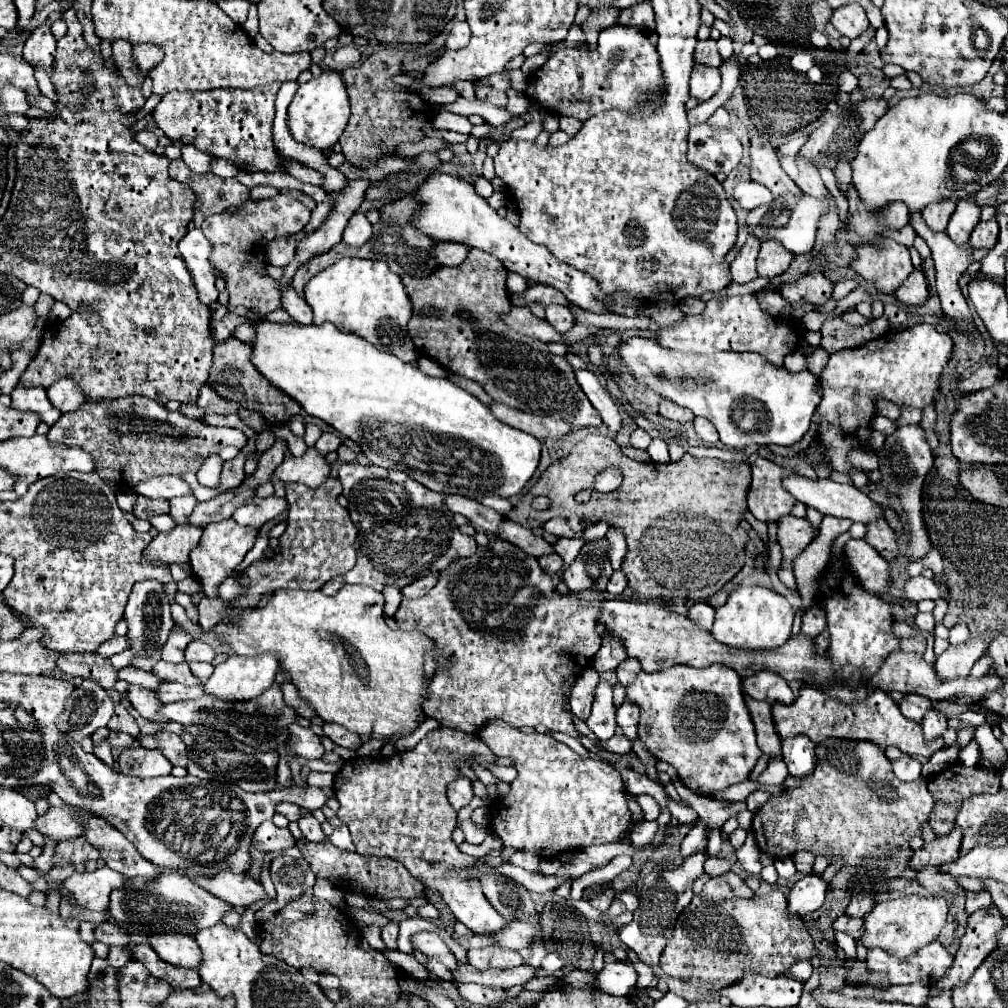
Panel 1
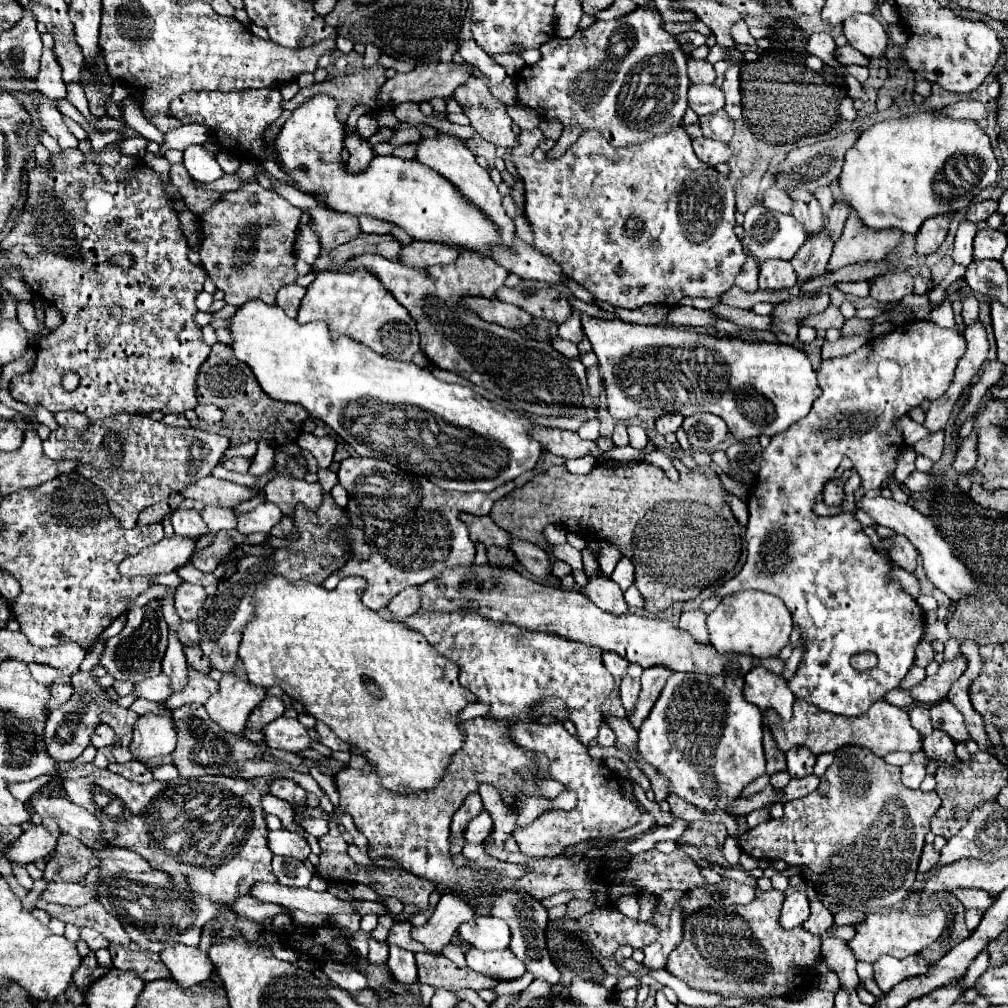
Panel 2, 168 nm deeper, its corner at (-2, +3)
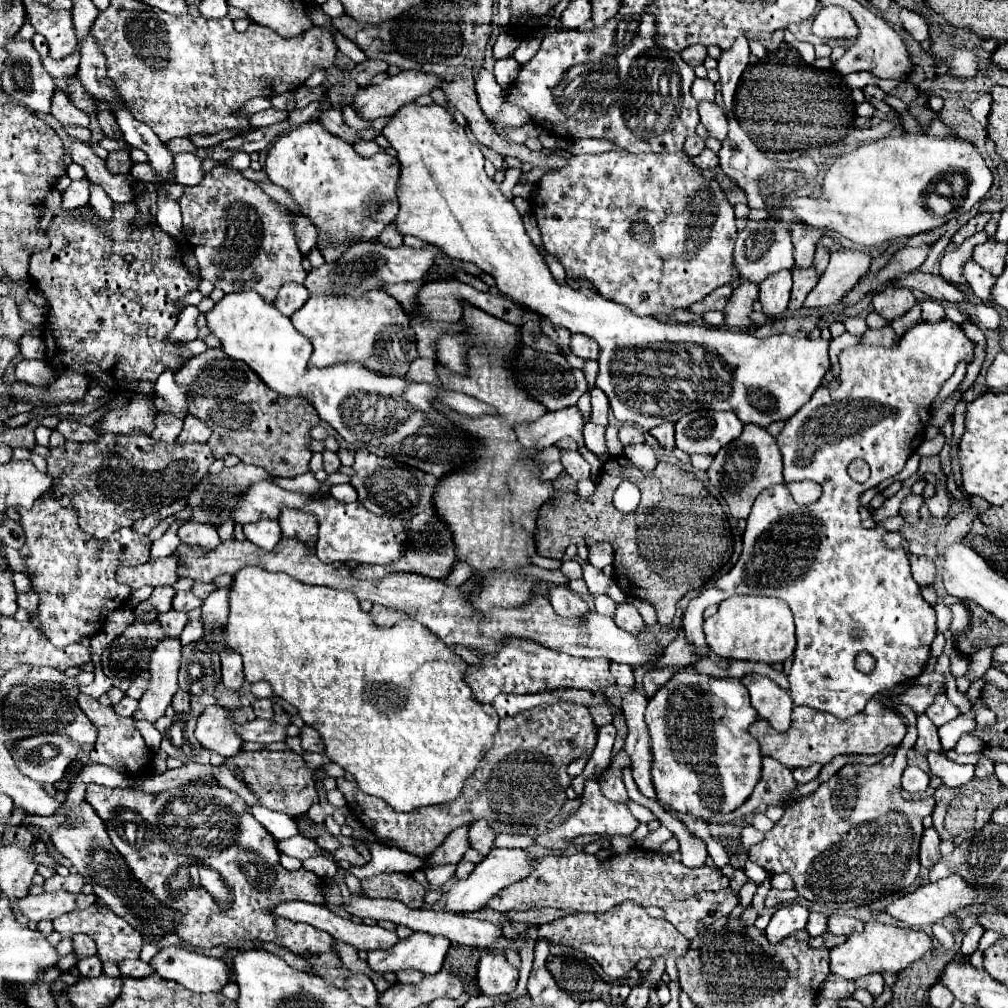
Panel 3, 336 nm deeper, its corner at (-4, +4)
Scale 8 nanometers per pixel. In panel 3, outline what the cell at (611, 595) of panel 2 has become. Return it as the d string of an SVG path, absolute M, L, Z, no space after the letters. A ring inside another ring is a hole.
M628 603L618 605L614 621L616 621L616 625L618 625L620 629L630 631L630 633L634 633L634 635L638 635L638 633L642 633L642 631L646 629L646 623L644 623L642 615L638 613L638 609L636 609L634 605L628 605Z

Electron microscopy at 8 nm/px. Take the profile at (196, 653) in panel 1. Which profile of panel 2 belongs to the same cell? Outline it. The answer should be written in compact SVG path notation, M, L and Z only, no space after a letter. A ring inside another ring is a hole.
M182 622L180 628L178 628L178 636L188 646L198 646L200 644L200 632L198 632L196 622Z

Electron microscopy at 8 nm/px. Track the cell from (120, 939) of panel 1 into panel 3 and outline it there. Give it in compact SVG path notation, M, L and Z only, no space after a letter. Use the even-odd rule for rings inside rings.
M74 935L72 937L72 945L74 945L76 959L84 959L84 957L96 955L96 947L92 943L92 937L88 937L88 935Z

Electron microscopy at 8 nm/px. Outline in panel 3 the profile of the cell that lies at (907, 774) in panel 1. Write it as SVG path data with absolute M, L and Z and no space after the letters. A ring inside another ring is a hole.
M906 767L902 773L902 787L910 793L924 791L928 787L928 781L930 781L930 777L918 767Z

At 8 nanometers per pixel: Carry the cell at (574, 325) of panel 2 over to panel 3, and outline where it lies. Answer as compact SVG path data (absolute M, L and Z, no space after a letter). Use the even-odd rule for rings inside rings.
M572 335L572 341L570 341L570 347L572 347L572 353L582 357L584 361L598 361L598 343L594 343L594 339L586 337L586 335Z

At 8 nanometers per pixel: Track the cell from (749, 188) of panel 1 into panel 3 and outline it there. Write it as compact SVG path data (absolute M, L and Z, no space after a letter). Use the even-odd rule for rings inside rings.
M890 135L880 141L870 141L854 151L838 157L828 169L822 191L818 197L798 197L790 201L792 211L802 217L804 223L820 227L824 231L838 231L842 237L868 247L880 247L894 239L908 239L912 235L946 225L950 219L958 219L984 199L992 185L992 173L986 167L982 155L972 143L958 137L932 137L932 135Z

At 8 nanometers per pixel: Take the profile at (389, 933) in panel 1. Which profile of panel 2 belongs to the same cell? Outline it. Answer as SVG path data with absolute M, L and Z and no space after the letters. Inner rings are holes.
M390 946L388 968L390 968L392 976L396 978L396 982L414 984L414 982L418 980L418 974L416 974L416 962L414 962L414 954L412 954L412 952L408 952L408 950L404 950L404 948Z

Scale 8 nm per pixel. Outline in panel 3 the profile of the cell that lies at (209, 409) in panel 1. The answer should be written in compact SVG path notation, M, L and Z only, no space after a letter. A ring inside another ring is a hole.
M188 415L184 419L184 429L180 431L176 443L206 443L210 437L210 429L196 417Z

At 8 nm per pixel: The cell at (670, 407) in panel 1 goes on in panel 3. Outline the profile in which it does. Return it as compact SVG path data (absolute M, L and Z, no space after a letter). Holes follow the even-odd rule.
M662 423L660 427L654 427L650 435L660 443L660 447L674 451L674 425L672 423Z

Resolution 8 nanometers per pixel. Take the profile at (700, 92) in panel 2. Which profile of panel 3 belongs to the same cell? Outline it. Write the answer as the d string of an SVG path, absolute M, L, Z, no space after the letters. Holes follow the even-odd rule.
M698 103L698 111L700 111L700 121L706 127L708 135L724 143L728 135L728 121L722 109L716 103Z

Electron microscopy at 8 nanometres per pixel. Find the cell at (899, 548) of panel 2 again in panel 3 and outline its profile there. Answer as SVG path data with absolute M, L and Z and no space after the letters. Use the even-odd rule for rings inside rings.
M908 555L908 557L910 557L912 575L914 575L916 583L922 587L930 587L934 583L934 577L936 577L934 561L926 559L926 557L918 557L918 555Z

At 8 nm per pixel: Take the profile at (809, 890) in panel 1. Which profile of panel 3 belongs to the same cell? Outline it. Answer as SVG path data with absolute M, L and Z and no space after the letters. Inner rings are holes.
M788 903L776 909L772 915L768 927L766 927L766 939L770 943L780 943L782 939L794 935L796 931L802 931L808 921L808 909L798 905L798 903Z

